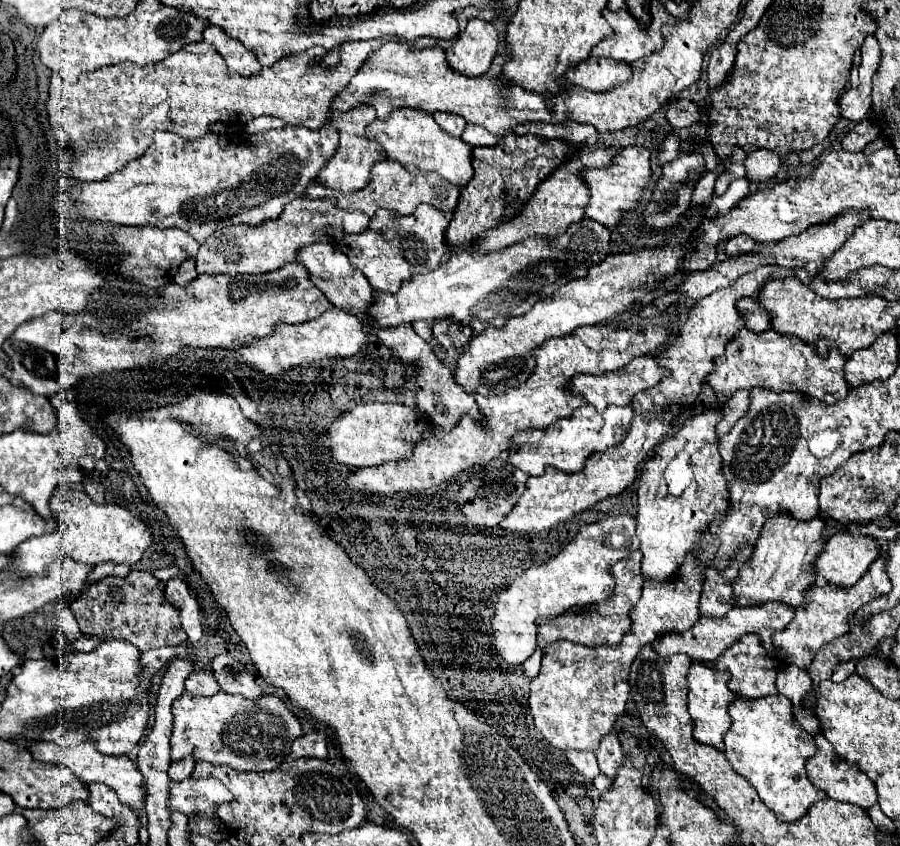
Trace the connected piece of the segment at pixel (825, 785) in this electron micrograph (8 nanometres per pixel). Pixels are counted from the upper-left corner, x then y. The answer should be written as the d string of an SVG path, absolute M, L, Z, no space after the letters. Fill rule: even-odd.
M816 734L814 736L816 740L816 754L808 758L806 762L806 772L808 772L808 778L814 786L818 786L822 792L826 792L828 798L832 800L838 800L838 802L850 802L850 804L856 804L864 810L868 810L872 804L876 804L876 786L874 782L856 766L856 764L848 764L846 758L838 756L832 748L832 744L822 736L822 734Z

